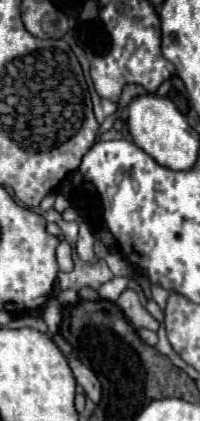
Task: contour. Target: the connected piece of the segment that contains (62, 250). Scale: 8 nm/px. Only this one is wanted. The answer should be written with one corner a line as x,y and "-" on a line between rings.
62,241
62,243
58,245
58,249
56,249
56,257
58,257
60,271
68,273
68,271
74,269
74,263
72,263
72,247
70,247
66,241

